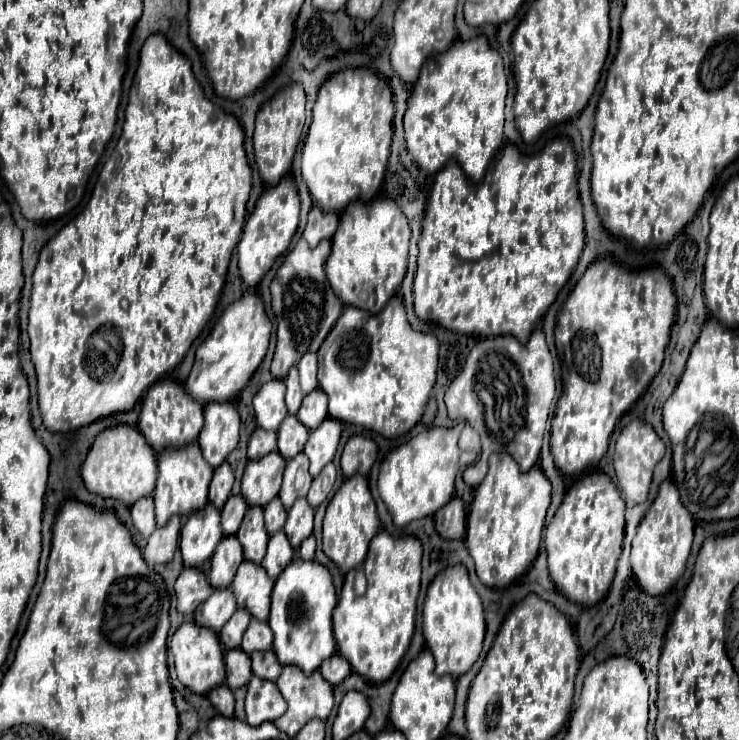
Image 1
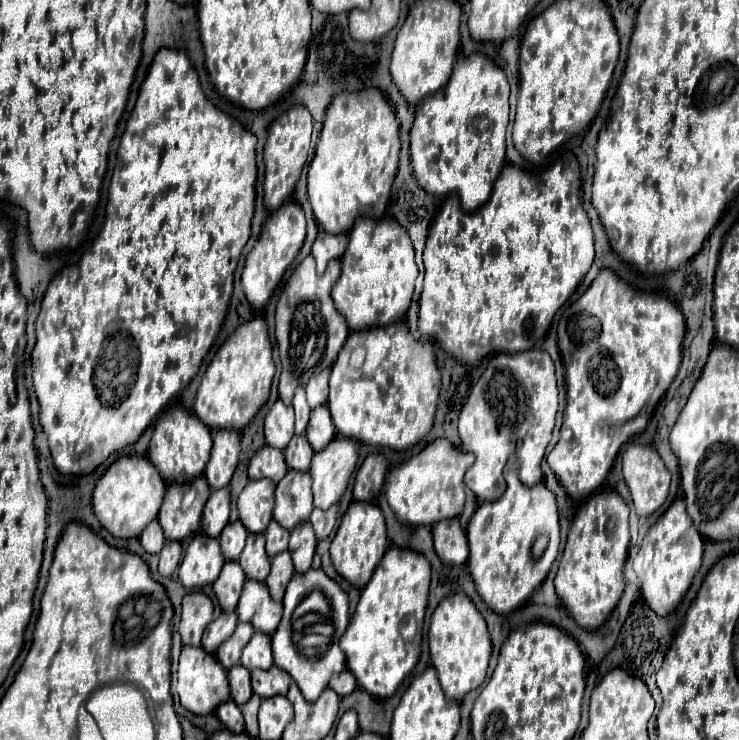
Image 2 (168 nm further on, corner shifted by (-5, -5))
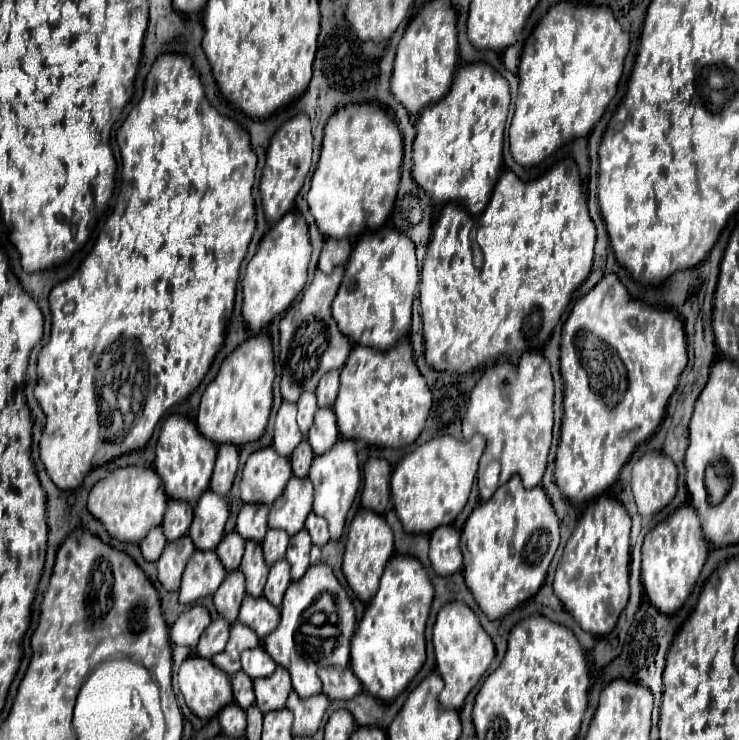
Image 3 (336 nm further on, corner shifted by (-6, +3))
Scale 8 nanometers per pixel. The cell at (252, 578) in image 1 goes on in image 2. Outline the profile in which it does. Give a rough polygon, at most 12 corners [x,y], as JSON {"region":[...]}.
{"region":[[247,579],[237,617],[271,635],[283,605],[263,581]]}

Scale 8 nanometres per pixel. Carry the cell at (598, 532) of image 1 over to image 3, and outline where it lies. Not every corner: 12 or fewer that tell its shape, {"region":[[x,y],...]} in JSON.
{"region":[[612,497],[580,517],[554,593],[608,635],[630,599],[630,517]]}

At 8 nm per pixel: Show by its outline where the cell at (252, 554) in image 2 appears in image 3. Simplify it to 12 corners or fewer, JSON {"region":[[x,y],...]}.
{"region":[[246,541],[240,571],[246,591],[260,597],[268,579],[262,547]]}

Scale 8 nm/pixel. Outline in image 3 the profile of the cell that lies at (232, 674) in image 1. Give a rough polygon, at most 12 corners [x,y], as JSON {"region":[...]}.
{"region":[[244,671],[232,675],[238,707],[254,705],[252,679]]}

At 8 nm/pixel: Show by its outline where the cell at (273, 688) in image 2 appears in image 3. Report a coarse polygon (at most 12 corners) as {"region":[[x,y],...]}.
{"region":[[276,667],[270,679],[254,681],[262,713],[284,709],[292,691],[290,673]]}

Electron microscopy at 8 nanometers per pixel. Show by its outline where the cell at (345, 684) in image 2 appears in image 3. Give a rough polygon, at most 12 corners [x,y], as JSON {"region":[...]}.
{"region":[[350,667],[320,671],[322,693],[348,701],[362,691]]}

